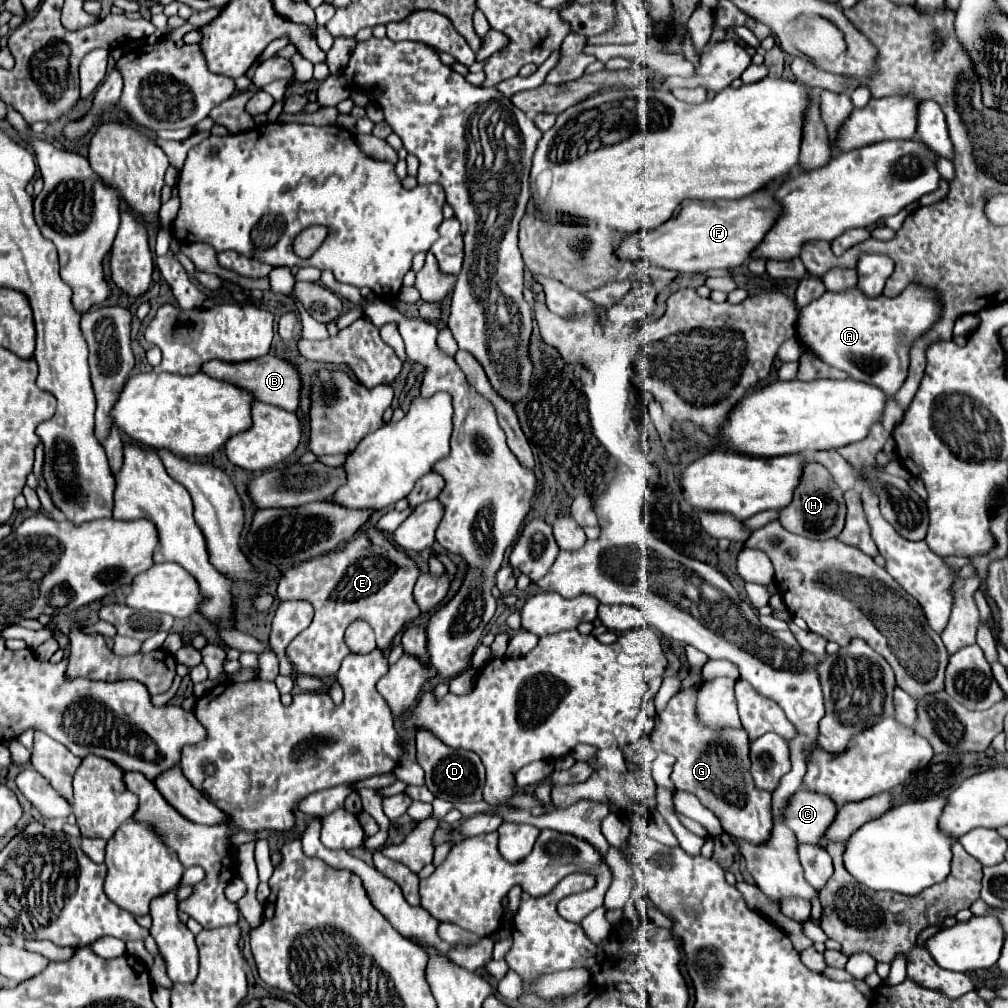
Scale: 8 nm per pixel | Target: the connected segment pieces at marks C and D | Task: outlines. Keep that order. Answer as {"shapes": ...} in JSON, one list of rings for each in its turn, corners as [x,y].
{"shapes":[[[[799,790],[795,792],[781,812],[781,820],[793,830],[797,844],[817,844],[821,832],[829,828],[837,806],[827,796],[817,792]]],[[[417,728],[417,762],[425,770],[425,784],[427,788],[443,800],[449,802],[479,802],[483,800],[481,790],[485,784],[485,770],[477,754],[469,750],[449,748],[433,732],[427,728]]]]}

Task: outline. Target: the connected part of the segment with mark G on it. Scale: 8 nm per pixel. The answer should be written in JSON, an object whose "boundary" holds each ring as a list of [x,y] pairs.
{"boundary":[[[693,686],[673,696],[660,714],[660,725],[654,728],[653,736],[659,738],[663,752],[677,758],[673,764],[671,782],[675,790],[695,794],[705,808],[717,814],[725,832],[751,844],[765,844],[773,832],[771,792],[757,790],[753,778],[749,776],[751,762],[745,730],[717,732],[701,728],[695,718],[695,694],[697,688]]]}

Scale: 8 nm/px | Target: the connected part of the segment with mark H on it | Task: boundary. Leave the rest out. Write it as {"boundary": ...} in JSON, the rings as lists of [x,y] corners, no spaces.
{"boundary":[[[805,462],[803,466],[803,474],[801,474],[801,482],[795,488],[793,494],[793,502],[785,508],[779,510],[779,522],[785,530],[793,532],[793,534],[803,534],[809,536],[813,540],[827,540],[827,538],[835,538],[843,524],[845,524],[845,500],[843,500],[843,492],[839,486],[829,486],[833,480],[833,476],[829,474],[829,470],[825,466],[821,466],[819,462]]]}

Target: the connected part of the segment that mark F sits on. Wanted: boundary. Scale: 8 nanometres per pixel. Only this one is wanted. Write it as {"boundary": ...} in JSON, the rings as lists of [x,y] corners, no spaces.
{"boundary":[[[755,192],[751,196],[745,196],[741,200],[713,200],[713,202],[703,202],[703,200],[683,200],[681,206],[675,210],[675,214],[661,224],[655,230],[643,230],[627,236],[625,240],[619,242],[615,254],[619,260],[629,260],[637,262],[647,258],[653,266],[665,268],[665,270],[675,270],[681,274],[693,274],[693,272],[707,272],[715,268],[737,268],[745,264],[749,252],[763,240],[767,230],[773,226],[775,216],[779,216],[781,206],[773,200],[771,192]]]}

